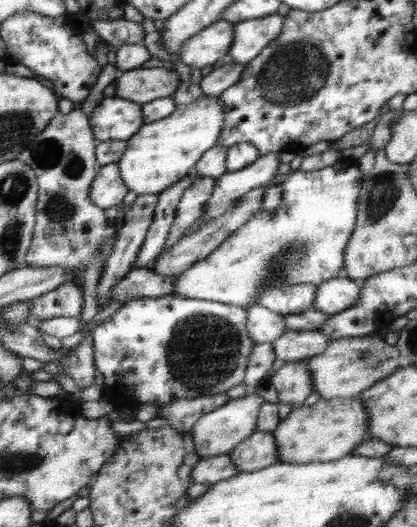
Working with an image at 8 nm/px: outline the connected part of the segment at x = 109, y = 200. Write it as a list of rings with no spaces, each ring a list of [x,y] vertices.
[[[109,164],[98,168],[89,193],[93,204],[106,210],[121,202],[127,193],[129,188],[121,178],[118,165]]]

